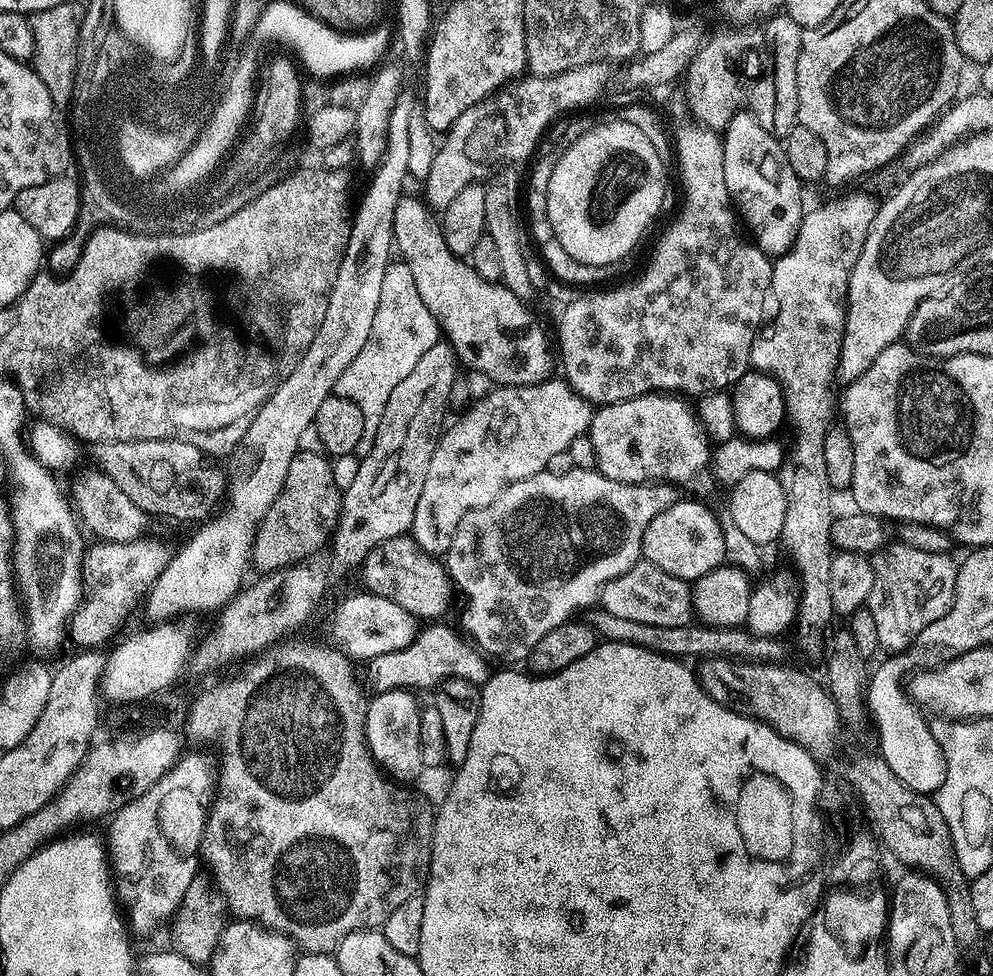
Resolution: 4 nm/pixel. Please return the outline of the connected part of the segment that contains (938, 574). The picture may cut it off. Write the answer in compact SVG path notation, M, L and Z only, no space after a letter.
M897 542L889 543L871 557L874 580L866 606L870 614L874 614L874 622L878 622L878 642L881 649L903 650L915 641L919 632L926 630L926 626L930 626L930 622L943 621L944 615L952 606L952 599L956 593L958 564L950 557L951 555L948 554L911 549L910 546Z

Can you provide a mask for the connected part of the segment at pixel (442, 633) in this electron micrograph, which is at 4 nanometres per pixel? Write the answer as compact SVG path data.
M444 622L429 623L428 629L417 631L413 641L404 649L374 657L367 665L372 680L380 692L393 690L417 690L416 688L435 689L441 680L457 676L469 680L472 685L483 685L490 675L489 661L475 644L469 642L459 631L447 628Z

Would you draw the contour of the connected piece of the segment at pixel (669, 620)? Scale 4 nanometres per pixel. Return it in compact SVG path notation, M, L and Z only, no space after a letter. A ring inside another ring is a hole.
M647 562L630 566L626 574L606 582L606 586L600 590L598 604L615 617L628 618L632 622L650 623L654 626L682 627L691 625L694 620L689 581L674 574L666 574L666 570Z

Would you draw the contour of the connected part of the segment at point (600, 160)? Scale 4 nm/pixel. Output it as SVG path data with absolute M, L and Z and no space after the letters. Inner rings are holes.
M615 118L609 124L600 124L582 133L557 158L548 176L546 211L558 242L562 242L562 250L583 264L619 265L620 259L643 238L644 231L651 226L652 219L664 204L664 172L666 165L658 158L650 139L630 122Z

